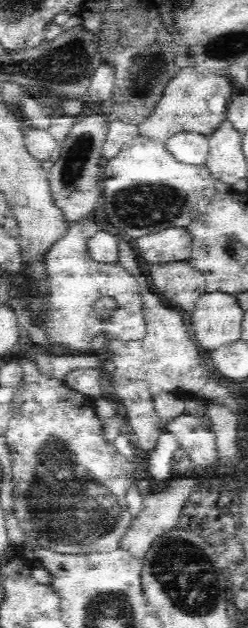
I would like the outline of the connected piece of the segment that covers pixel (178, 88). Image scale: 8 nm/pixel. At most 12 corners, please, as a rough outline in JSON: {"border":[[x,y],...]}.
{"border":[[186,67],[139,135],[208,137],[226,120],[232,85]]}

